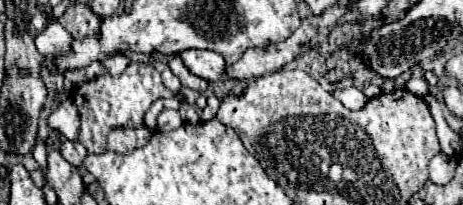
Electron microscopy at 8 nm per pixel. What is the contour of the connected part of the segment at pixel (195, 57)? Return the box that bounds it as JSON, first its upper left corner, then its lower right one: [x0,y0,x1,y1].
[180,49,226,83]

